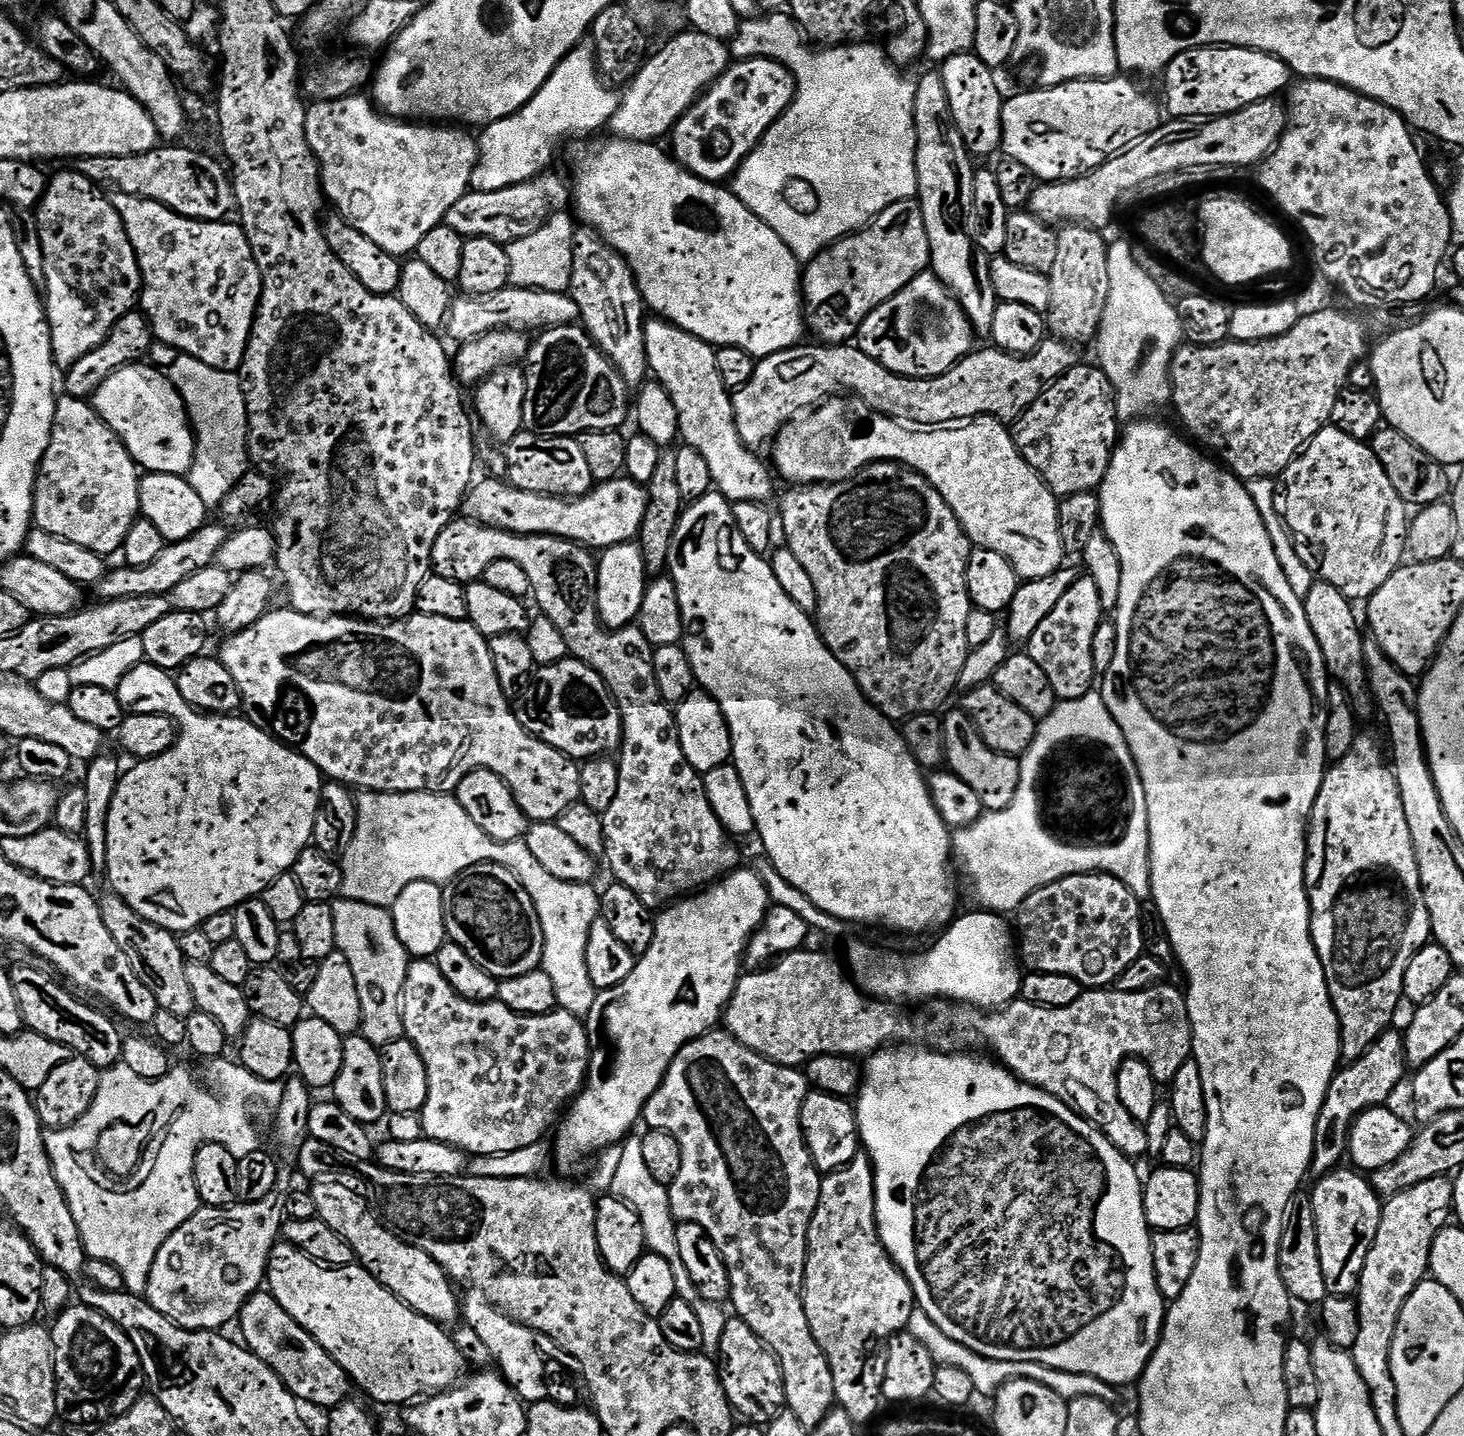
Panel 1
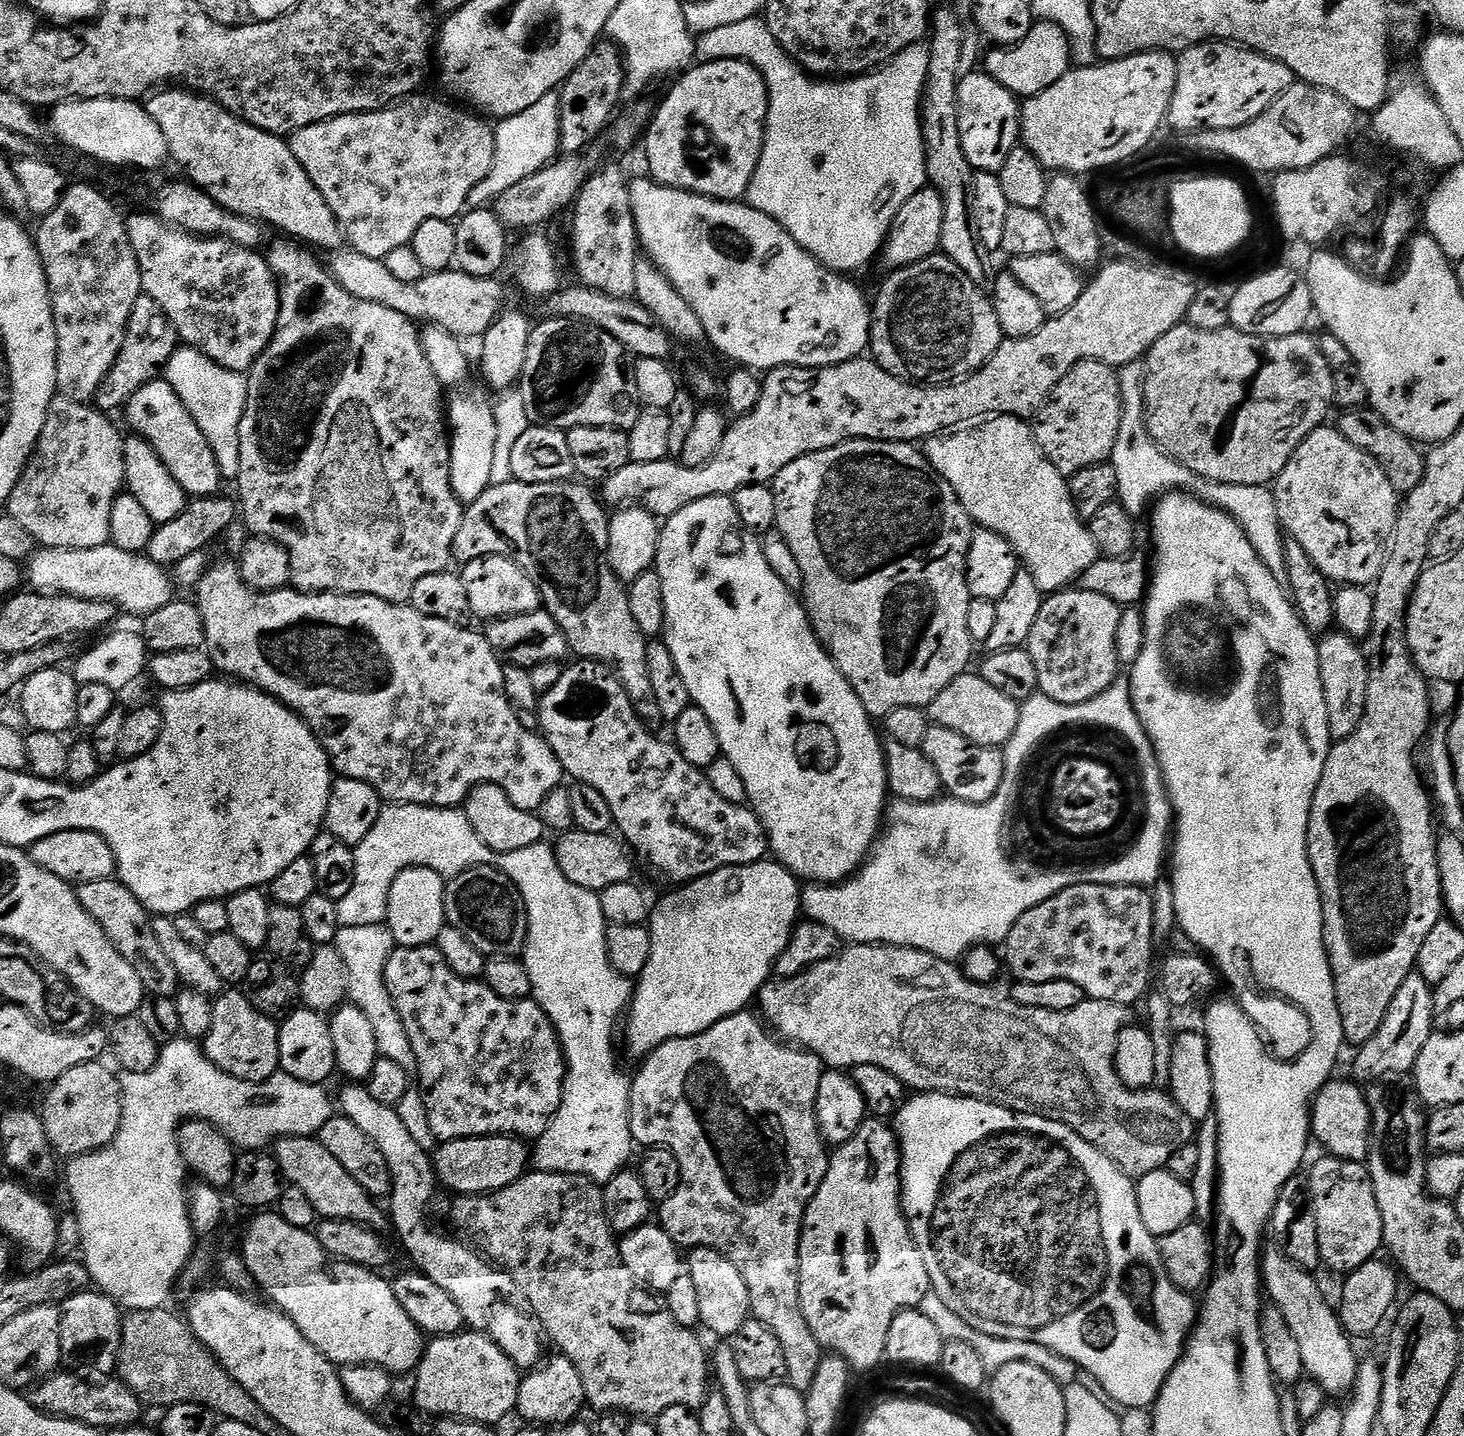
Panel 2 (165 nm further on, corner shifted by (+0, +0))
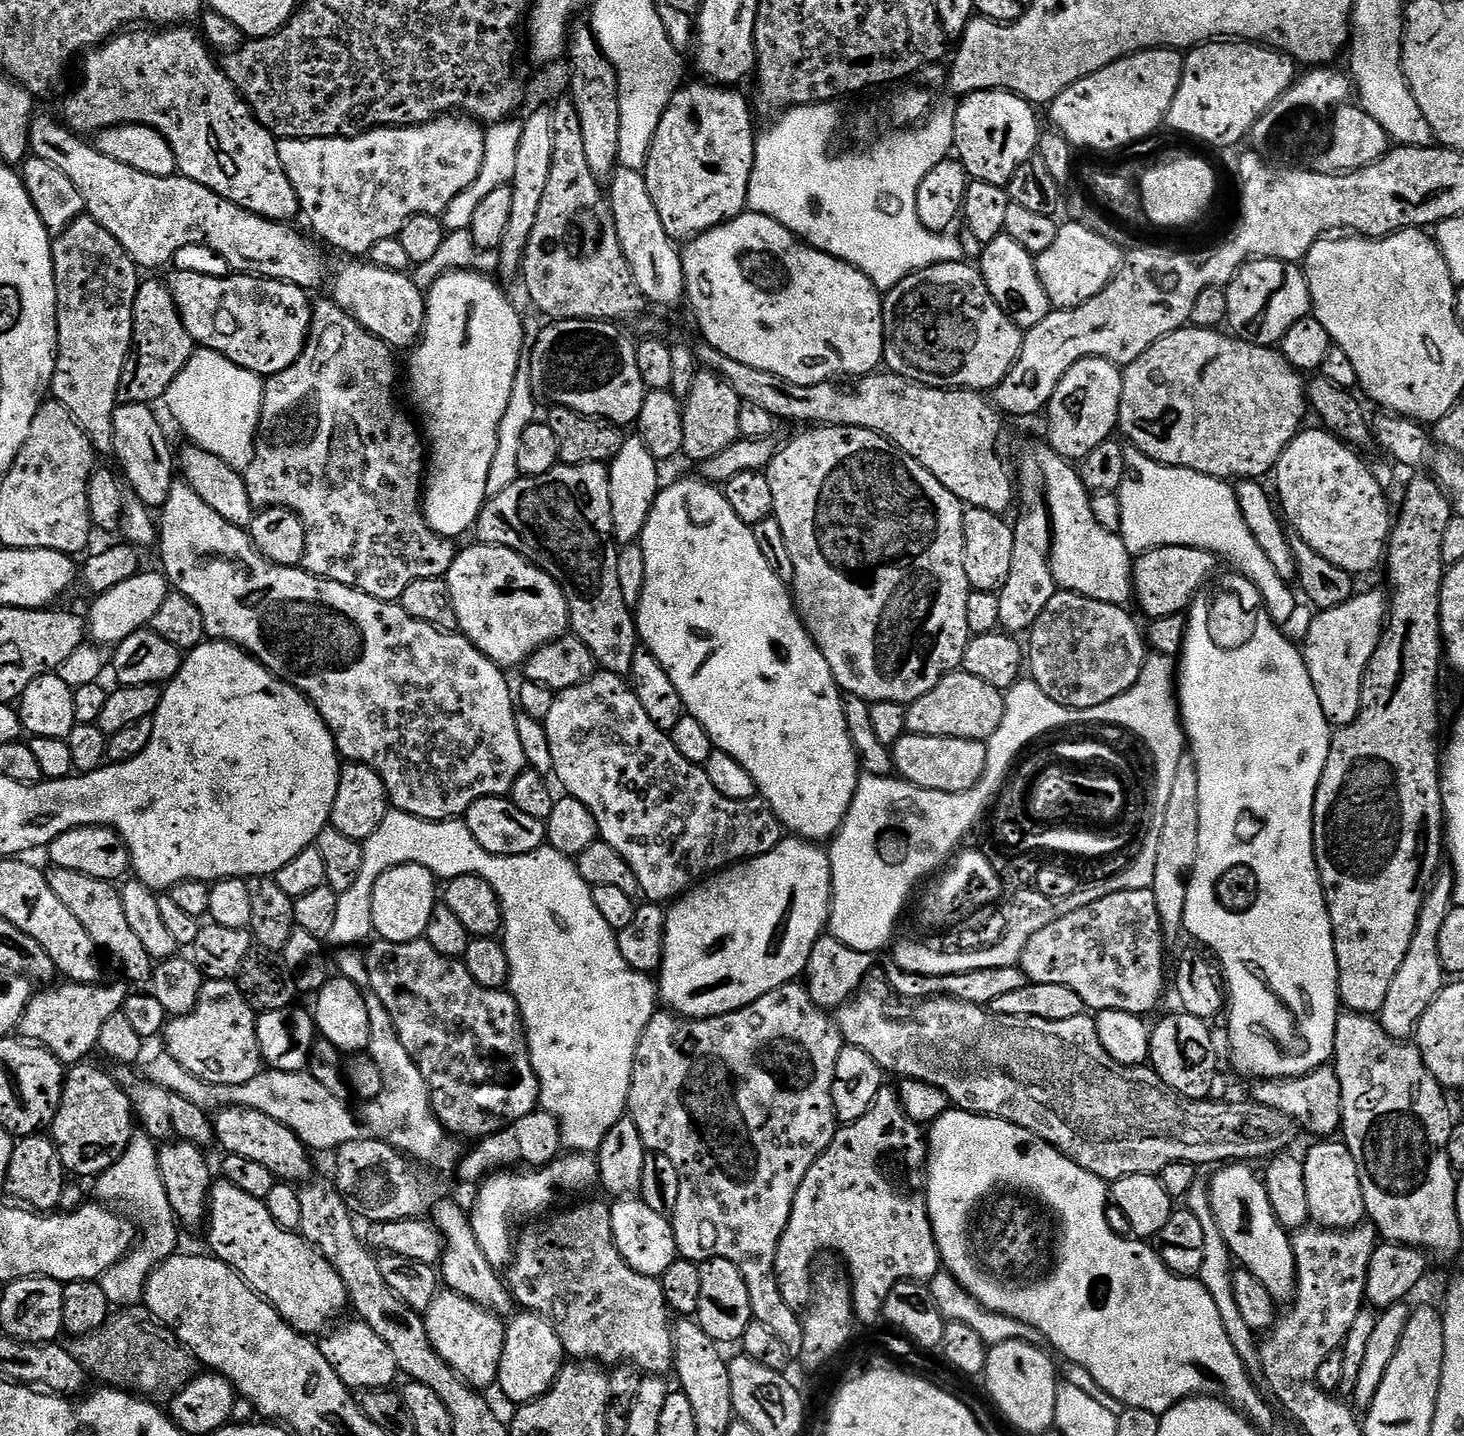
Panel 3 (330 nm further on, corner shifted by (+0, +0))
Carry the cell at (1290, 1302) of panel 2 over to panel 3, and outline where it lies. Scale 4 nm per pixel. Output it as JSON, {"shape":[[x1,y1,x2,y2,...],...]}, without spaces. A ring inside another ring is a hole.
{"shape":[[1229,1162,1213,1171,1216,1173,1209,1185,1211,1206,1226,1246,1239,1263,1244,1263,1243,1271,1254,1274,1277,1302,1288,1302,1296,1294,1296,1259,1290,1232,1278,1222,1263,1179,1248,1168,1244,1162]]}

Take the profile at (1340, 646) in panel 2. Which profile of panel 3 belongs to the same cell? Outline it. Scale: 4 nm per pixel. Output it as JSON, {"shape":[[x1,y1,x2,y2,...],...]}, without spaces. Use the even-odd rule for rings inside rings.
{"shape":[[1362,592,1352,595,1342,606,1317,611,1302,643,1310,682,1314,682,1314,694,1318,694,1322,714,1326,714,1328,723,1334,728,1344,727,1358,718,1364,675,1374,650,1378,650,1388,619,1389,597,1380,592]]}

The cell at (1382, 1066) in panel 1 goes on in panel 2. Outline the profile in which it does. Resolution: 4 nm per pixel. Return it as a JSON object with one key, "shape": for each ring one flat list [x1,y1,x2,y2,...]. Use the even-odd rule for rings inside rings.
{"shape":[[1419,974,1409,976,1394,996,1382,1026,1378,1026,1378,1034,1374,1034,1370,1042,1359,1045,1357,1052,1360,1053,1352,1064,1351,1075,1360,1082,1388,1080,1391,1076,1404,1076,1407,1072,1409,1075,1415,1069,1418,1054,1422,1054,1422,1046,1426,1046,1432,1037,1432,1019,1437,1019,1437,1016,1433,985,1427,984]]}

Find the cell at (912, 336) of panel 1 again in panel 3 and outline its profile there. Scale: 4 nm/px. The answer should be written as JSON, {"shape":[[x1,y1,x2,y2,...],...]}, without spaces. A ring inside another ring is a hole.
{"shape":[[968,262,935,264,907,276,883,297,884,359,887,371,925,388,966,388,981,394,995,390,1010,374,1024,345,1024,332,994,302,979,267]]}

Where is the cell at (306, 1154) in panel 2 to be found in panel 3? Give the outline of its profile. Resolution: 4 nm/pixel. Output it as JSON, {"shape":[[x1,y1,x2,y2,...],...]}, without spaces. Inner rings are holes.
{"shape":[[221,1108,215,1113,216,1144,224,1147,229,1156,251,1158,261,1166,266,1166,277,1181,297,1186,313,1179,312,1164,308,1161,310,1149,286,1126,282,1126,270,1114,262,1114,253,1108]]}

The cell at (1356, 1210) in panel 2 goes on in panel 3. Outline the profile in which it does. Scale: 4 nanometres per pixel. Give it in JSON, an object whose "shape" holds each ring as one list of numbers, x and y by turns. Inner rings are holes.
{"shape":[[1328,1138,1323,1142,1316,1142,1316,1145,1314,1145,1308,1153,1303,1153,1302,1159,1304,1161,1304,1169,1306,1170,1306,1195,1308,1201,1310,1201,1310,1214,1312,1215,1312,1220,1315,1221,1319,1227,1347,1230,1349,1228,1357,1228,1359,1224,1365,1223,1368,1211,1366,1210,1366,1198,1362,1198,1362,1182,1358,1178,1358,1162,1354,1162,1354,1154,1350,1154,1347,1144,1343,1142,1337,1142,1337,1144,1335,1144,1336,1142,1335,1139]]}

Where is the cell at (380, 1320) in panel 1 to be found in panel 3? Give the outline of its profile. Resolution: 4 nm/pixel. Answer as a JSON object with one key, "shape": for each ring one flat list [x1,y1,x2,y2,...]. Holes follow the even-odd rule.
{"shape":[[221,1179,212,1186,208,1220,206,1233,211,1255,226,1262,255,1292,273,1304,290,1327,305,1334,323,1333,329,1327,328,1320,341,1319,340,1311,350,1304,346,1282,342,1282,338,1270,326,1262,314,1244,309,1244,299,1232,282,1230,270,1218,263,1200,250,1198,238,1186]]}

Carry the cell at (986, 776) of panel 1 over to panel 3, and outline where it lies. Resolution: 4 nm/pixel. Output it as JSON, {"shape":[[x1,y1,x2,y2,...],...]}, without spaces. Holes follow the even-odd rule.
{"shape":[[908,732,899,742,891,745,890,751,892,766,898,773,899,779,907,780,909,784,926,790,965,792,980,781,986,770,988,745,982,740,927,736]]}

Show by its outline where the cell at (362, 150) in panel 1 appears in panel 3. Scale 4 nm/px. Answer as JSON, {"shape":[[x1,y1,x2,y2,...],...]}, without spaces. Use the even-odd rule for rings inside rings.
{"shape":[[460,114,438,116,435,120,425,124,407,124,405,128,371,128,361,136,331,136,330,138,314,138,313,140,280,140,278,143,278,158,282,158,282,170,286,170,286,178,294,186,298,194,298,202,303,219,308,219,308,224,321,236,319,239,325,245,345,252,348,258,364,258,371,253,374,246,383,240,395,240,400,235,402,226,415,216,440,216,448,209,450,202,458,198,475,182,482,170,482,158,486,158,486,142,484,141,485,129,477,121,465,118]]}

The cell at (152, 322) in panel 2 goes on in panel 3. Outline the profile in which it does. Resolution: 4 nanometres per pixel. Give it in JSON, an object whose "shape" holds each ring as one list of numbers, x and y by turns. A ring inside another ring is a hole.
{"shape":[[141,279,140,289,134,298,134,330,132,350,122,370,120,383,120,404,155,405,163,401,170,382,182,374,186,362,190,362,194,342,180,317,178,306,167,283,161,280]]}

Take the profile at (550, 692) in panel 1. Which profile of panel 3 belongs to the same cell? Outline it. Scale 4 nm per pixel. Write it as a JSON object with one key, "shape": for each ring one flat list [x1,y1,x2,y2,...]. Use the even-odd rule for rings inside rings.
{"shape":[[600,670,586,682,573,688,567,688,564,692,556,693,554,706,550,709,550,714,546,714,542,723,546,730,546,738,550,738,550,754,554,758,552,770,555,779,560,779,560,784,564,787,563,791,567,795,578,798,578,802,582,802,582,806,586,806,586,810,590,810,590,814,594,814,596,825,600,831,599,839,614,846,614,850,618,850,618,854,622,854,622,858,626,858,630,870,634,870,634,874,638,878,638,886,645,901,661,906,667,905,683,896,689,888,699,884,701,880,731,865,739,864,741,860,752,860,756,856,766,854,770,850,774,850,774,846,780,844,782,825,780,819,772,813,769,804,762,798,731,800,718,794,718,790,714,790,714,782,710,782,703,767,686,762,686,758,682,758,682,754,678,754,678,746,674,746,671,735,658,730,658,726,654,726,654,722,650,722,646,710,642,710,642,702,638,702,638,698,632,693,631,683,625,677]]}

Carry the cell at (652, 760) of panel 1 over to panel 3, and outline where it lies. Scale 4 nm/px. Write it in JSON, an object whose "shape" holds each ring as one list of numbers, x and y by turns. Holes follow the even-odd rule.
{"shape":[[557,464,556,467,545,474,545,476,526,476,519,480,515,480,510,486,506,486,506,490,502,490,502,494,491,497,485,503,484,508,480,511,480,516,476,519,476,527,474,536,479,543,493,544,494,546,502,546,514,550,518,554,522,554,522,558,526,558,534,566,538,566,546,574,550,574,550,578,554,578,554,582,558,582,558,586,562,590,562,594,566,594,566,602,568,603,568,619,570,628,574,635,582,642,586,642,586,646,594,654,597,665,605,672,613,672,616,676,627,677,631,673,634,666,634,654,638,647,638,637,636,635,636,618,633,609,626,606,626,598,622,598,622,589,618,583,618,554,620,548,616,539,612,536,612,519,610,518,610,486,608,485,608,469,603,464,583,464,575,468,572,464]]}

